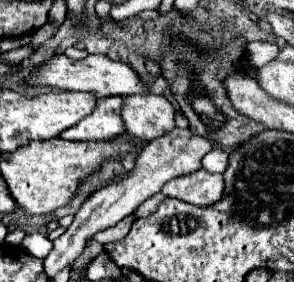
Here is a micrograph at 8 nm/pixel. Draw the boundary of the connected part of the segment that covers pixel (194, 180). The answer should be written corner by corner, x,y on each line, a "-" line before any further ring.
198,170
188,176
180,176
164,184
162,194
168,198
178,198
194,206
212,206
222,200
224,176

